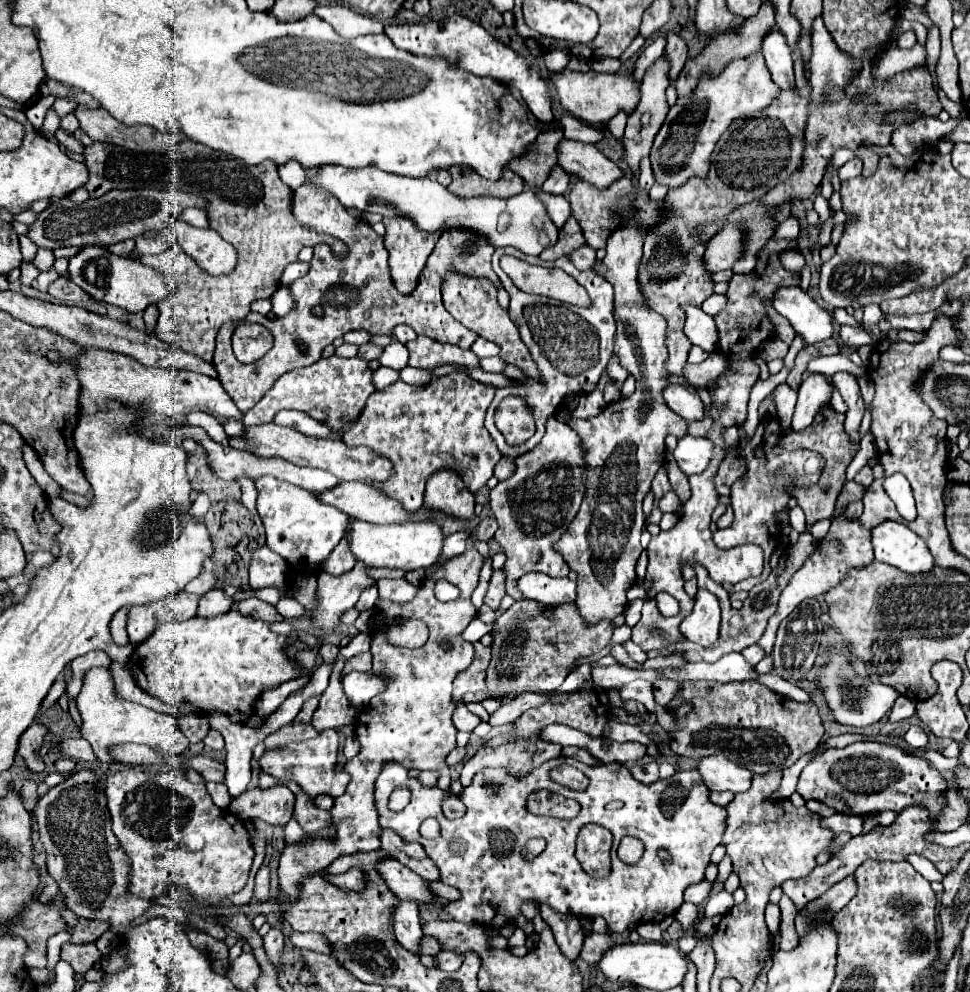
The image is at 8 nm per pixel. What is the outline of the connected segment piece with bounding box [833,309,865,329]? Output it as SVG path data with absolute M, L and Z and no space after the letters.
M835 309L833 311L833 317L836 319L836 323L840 325L850 325L865 329L863 323L859 324L852 315L849 315L845 309Z

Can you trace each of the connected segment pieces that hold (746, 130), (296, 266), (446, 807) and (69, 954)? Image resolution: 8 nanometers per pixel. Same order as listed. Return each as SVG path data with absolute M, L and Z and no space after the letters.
M800 59L800 79L798 95L794 95L794 111L786 111L786 99L778 97L774 99L774 103L770 103L770 107L762 111L762 119L746 119L742 127L730 127L718 141L718 147L714 147L714 155L710 155L710 171L706 179L688 179L682 187L670 189L664 199L668 209L666 225L660 225L656 231L644 237L644 257L640 263L638 279L648 305L668 321L666 345L670 357L666 361L666 369L672 375L682 375L688 351L692 347L692 343L684 335L686 313L680 305L688 303L700 307L702 301L714 293L714 281L706 273L702 263L706 247L696 235L688 231L714 219L726 221L728 213L732 213L736 207L760 199L800 167L808 103L810 99L806 95L804 65Z
M294 261L294 263L290 263L286 269L284 269L284 273L282 273L282 283L286 283L286 285L290 285L292 281L296 281L296 279L300 279L300 277L304 277L306 273L308 273L308 269L310 269L310 263L302 263L302 261Z
M444 781L444 789L442 789L442 791L446 793L446 799L444 799L444 803L442 803L444 817L446 817L446 819L458 819L458 817L462 817L462 815L466 813L466 807L464 807L464 803L462 803L460 799L456 799L456 797L452 795L452 791L450 791L450 781Z
M94 943L88 945L62 945L60 959L72 965L76 973L86 973L96 961L102 959L102 953Z

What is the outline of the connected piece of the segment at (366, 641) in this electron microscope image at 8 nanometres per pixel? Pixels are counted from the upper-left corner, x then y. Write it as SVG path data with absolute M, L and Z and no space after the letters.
M358 633L346 647L342 647L342 657L354 657L358 653L364 653L370 649L370 635L368 633Z

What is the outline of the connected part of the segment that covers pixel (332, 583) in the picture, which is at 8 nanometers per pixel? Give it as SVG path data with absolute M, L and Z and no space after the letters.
M356 563L352 571L344 575L318 573L318 609L312 611L310 619L322 629L332 629L340 623L340 615L354 607L360 597L360 589L372 587L376 581L368 575L366 563Z

